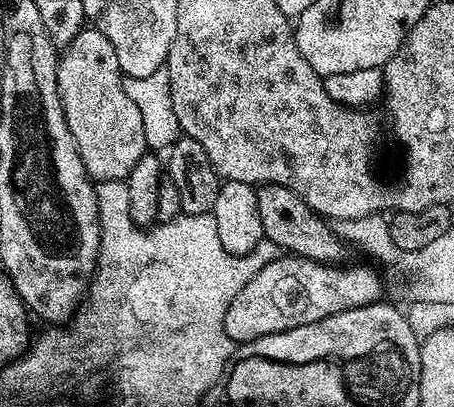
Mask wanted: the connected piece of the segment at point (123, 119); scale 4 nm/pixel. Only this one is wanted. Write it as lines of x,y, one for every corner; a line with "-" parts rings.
85,27
70,44
63,46
58,57
56,80
58,95
64,108
64,118
70,127
70,135
74,135
74,143
78,147
78,155
82,159
84,169
93,182
123,182
134,171
134,163
142,159
146,152
144,132
142,131
142,115
138,107
134,107
134,99
126,95
124,77
118,67
118,55
114,51
114,43
106,39
102,31
94,27

